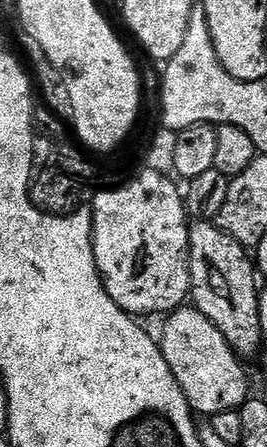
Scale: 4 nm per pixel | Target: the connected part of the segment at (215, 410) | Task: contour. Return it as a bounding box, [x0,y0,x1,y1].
[160,306,248,418]

